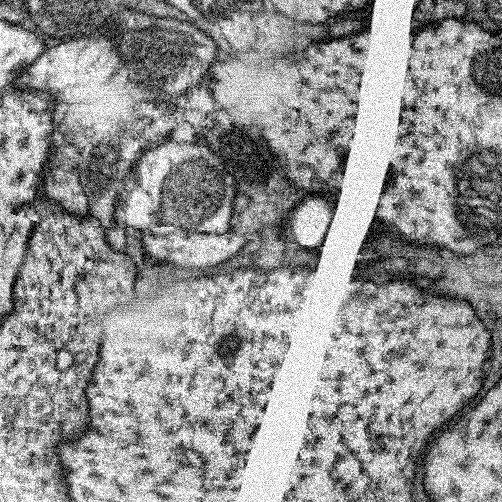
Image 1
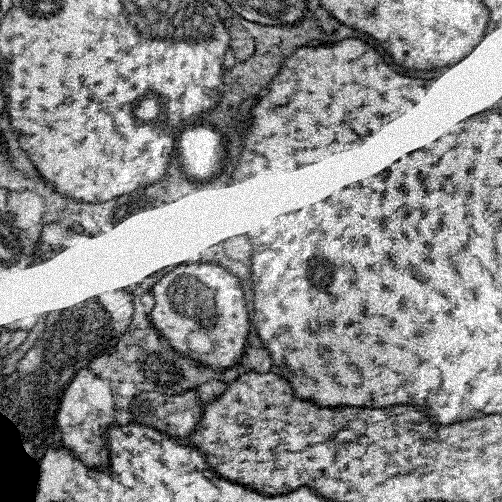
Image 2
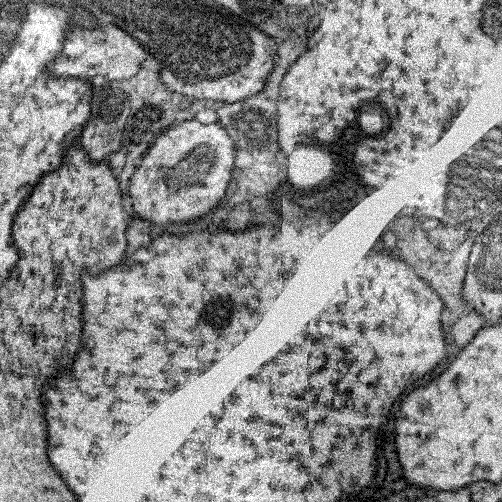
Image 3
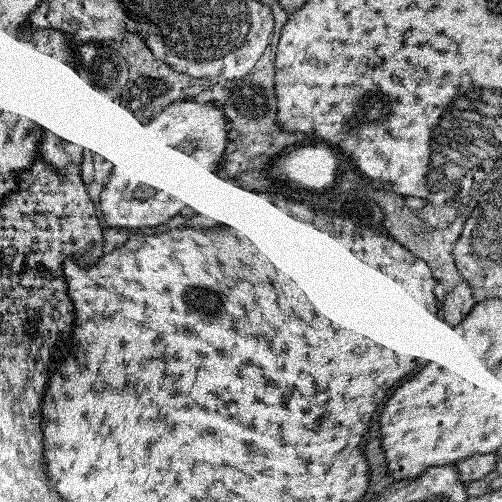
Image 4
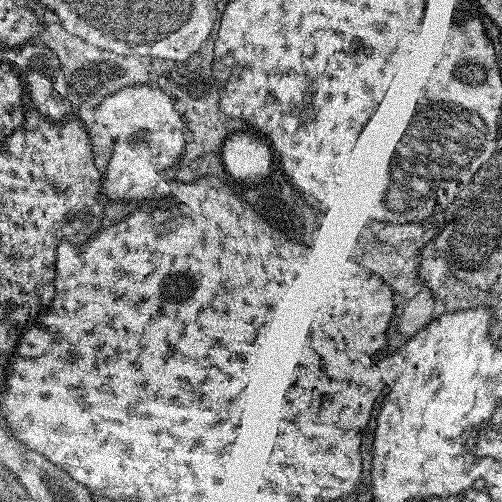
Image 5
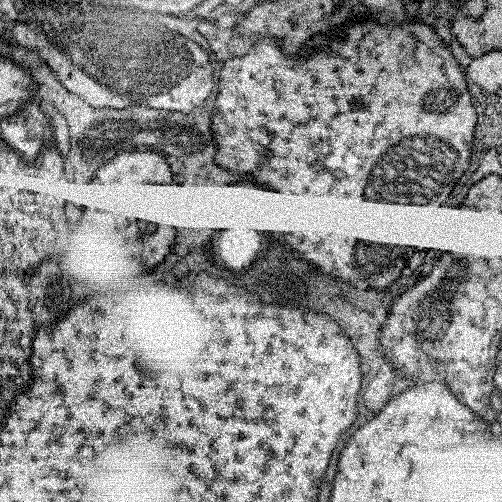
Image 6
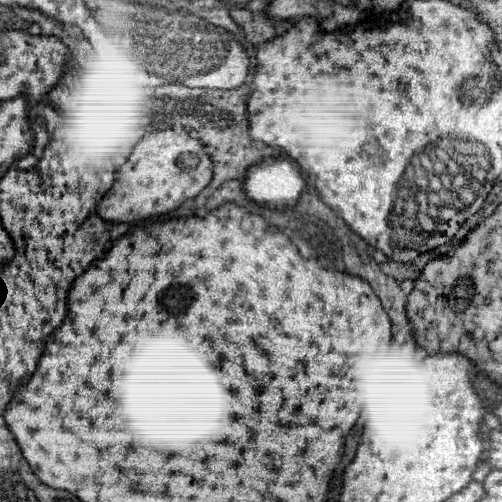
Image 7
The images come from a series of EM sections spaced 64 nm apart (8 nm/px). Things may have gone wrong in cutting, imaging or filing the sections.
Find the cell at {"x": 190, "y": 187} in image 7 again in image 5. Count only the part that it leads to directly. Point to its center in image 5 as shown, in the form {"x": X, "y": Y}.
{"x": 138, "y": 134}

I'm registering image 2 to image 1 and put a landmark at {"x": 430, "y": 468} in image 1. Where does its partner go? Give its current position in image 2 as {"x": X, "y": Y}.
{"x": 427, "y": 57}

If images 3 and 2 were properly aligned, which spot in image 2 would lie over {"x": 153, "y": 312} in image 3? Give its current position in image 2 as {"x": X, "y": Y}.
{"x": 326, "y": 344}

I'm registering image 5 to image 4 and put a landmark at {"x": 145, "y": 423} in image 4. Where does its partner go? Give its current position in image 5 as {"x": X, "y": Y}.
{"x": 124, "y": 402}

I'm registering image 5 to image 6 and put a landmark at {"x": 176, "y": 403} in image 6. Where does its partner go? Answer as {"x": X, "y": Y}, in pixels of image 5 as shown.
{"x": 187, "y": 338}

